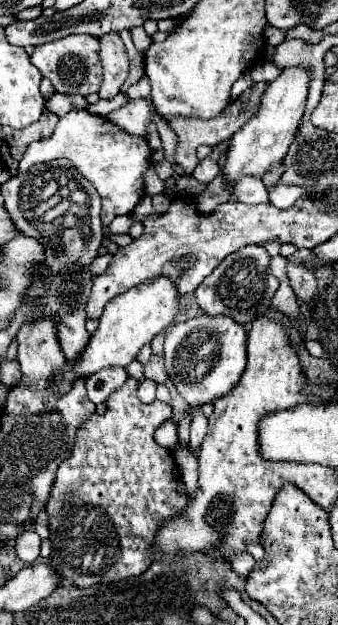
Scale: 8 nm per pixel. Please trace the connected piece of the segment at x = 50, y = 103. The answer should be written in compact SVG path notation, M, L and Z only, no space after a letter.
M53 93L45 103L45 107L49 111L53 111L55 115L59 115L59 117L63 117L65 113L69 113L75 107L85 109L85 105L87 105L85 97L81 97L81 95L63 95L63 93Z

